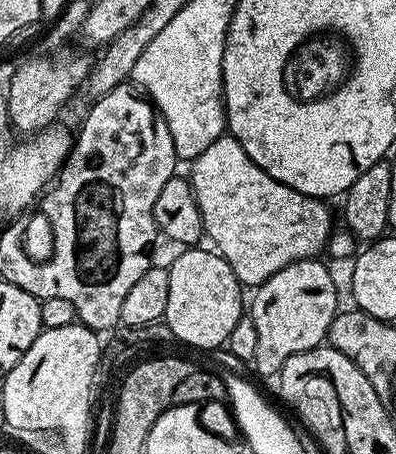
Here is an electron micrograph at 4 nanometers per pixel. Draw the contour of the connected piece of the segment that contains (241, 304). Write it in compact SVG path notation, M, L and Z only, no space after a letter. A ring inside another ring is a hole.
M187 247L169 265L169 307L165 307L165 325L179 341L195 349L215 349L224 344L245 313L244 286L240 285L233 267L210 248Z

